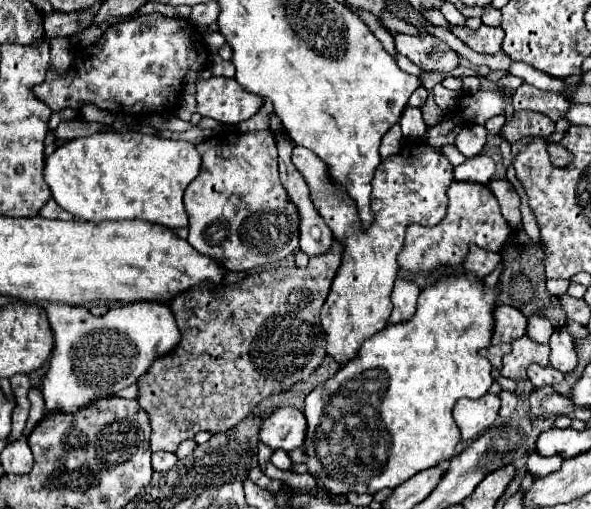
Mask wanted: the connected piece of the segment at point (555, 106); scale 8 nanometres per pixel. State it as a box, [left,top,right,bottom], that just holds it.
[513,83,569,121]

